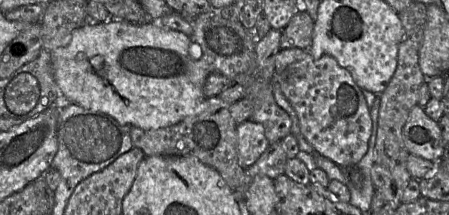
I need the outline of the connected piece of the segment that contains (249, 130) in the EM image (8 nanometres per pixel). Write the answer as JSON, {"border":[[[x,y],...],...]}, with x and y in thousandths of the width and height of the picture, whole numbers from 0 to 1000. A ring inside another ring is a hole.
{"border":[[[557,553],[530,577],[526,605],[532,763],[548,786],[572,749],[601,665],[586,581]]]}

